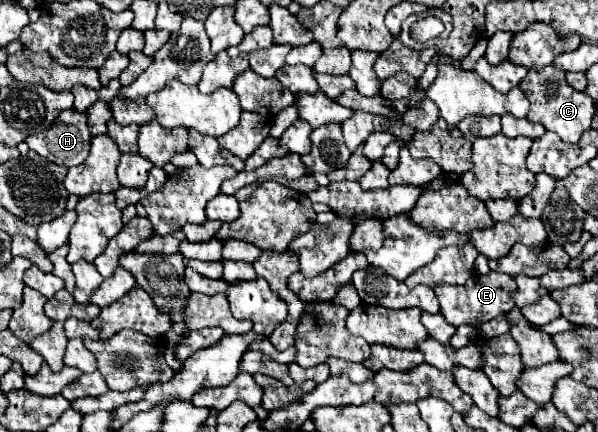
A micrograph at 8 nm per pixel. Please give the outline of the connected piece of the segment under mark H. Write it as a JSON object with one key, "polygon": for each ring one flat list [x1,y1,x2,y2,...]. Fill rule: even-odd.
{"polygon":[[75,109,63,111,49,129,29,135,27,145,35,153,57,165,81,165,87,159,91,145,85,113,79,113]]}

